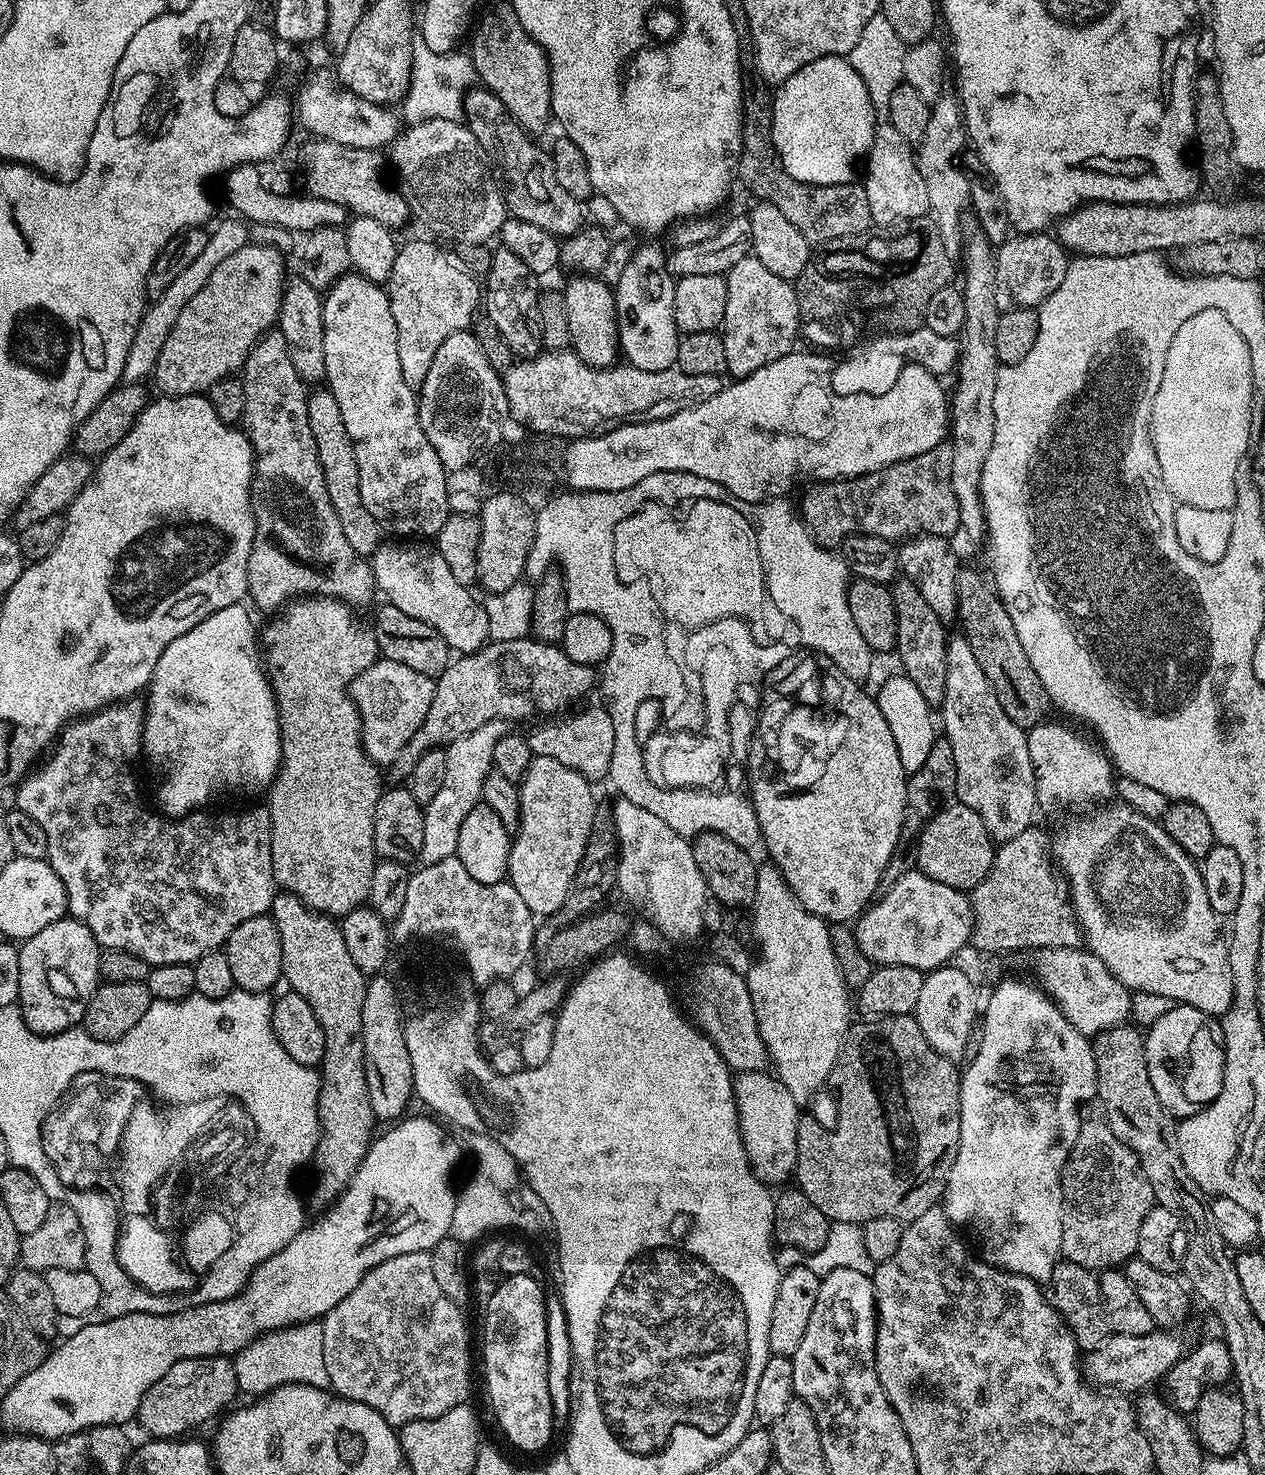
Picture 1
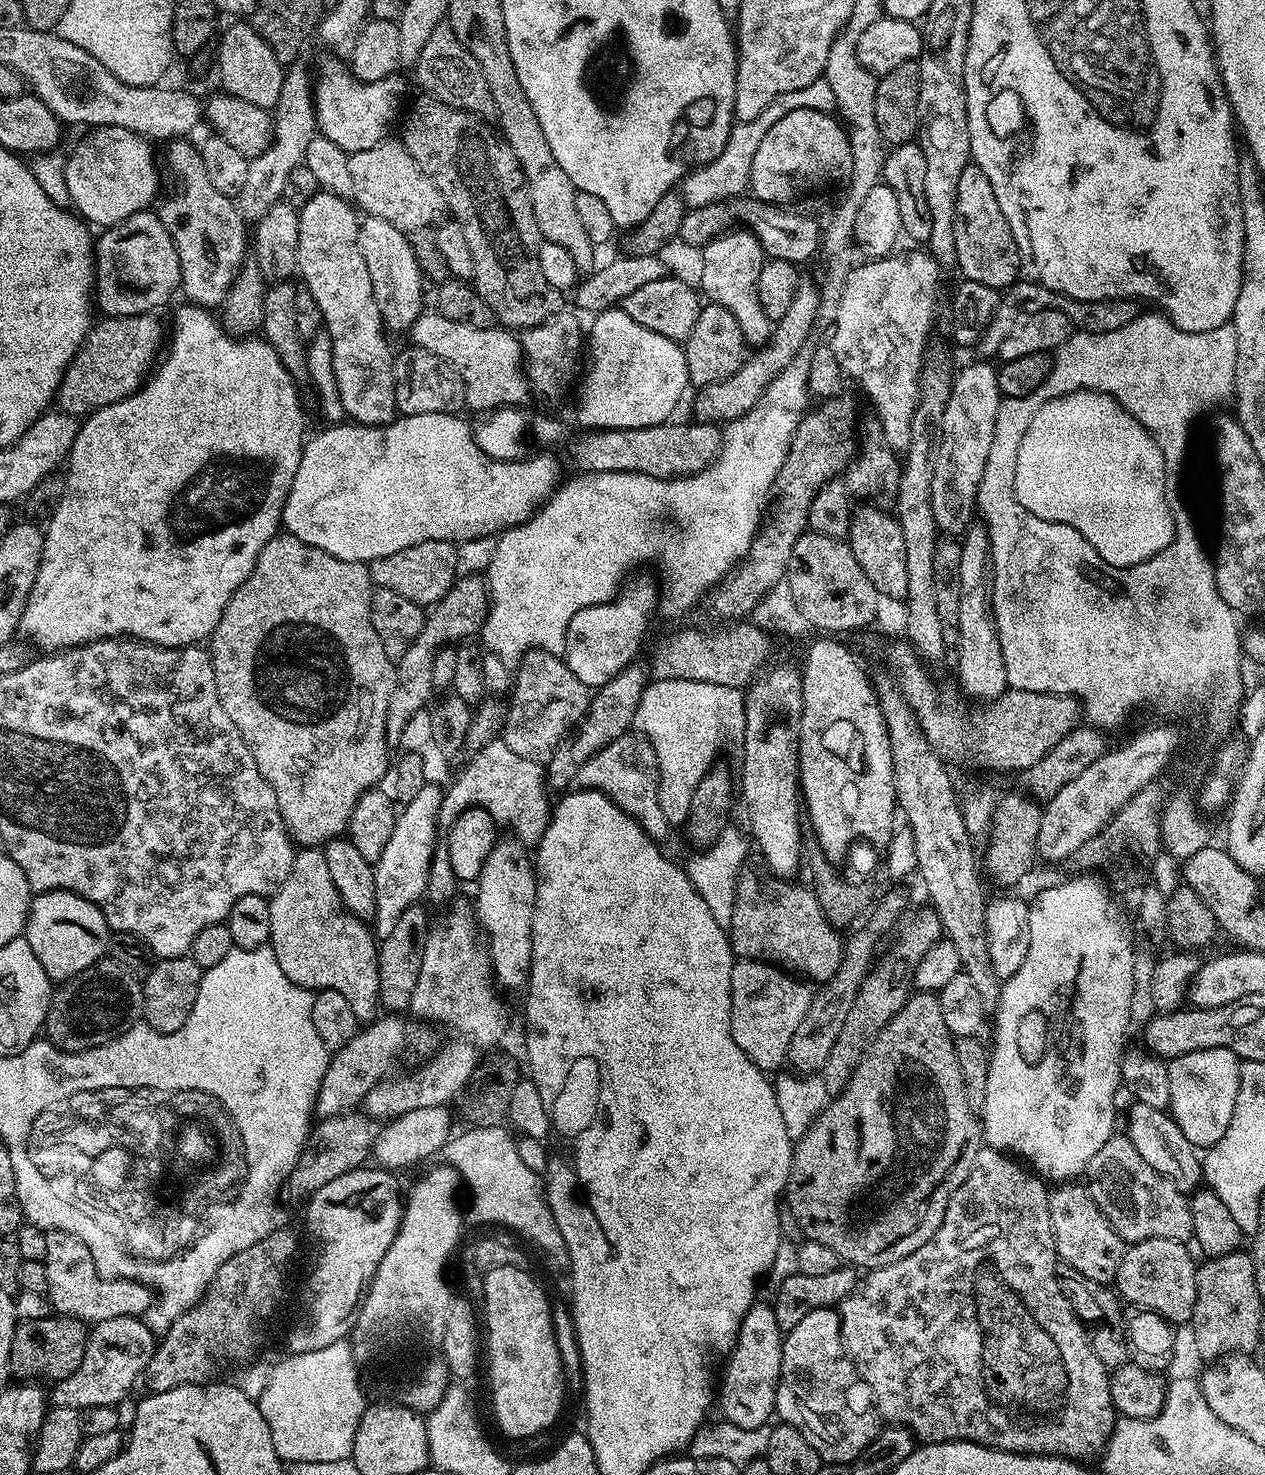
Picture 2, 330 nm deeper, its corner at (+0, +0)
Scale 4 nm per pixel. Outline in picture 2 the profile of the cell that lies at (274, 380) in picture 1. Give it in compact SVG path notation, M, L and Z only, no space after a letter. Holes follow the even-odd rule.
M173 138L167 141L168 164L172 167L174 175L180 179L180 189L158 208L160 221L170 230L170 236L174 238L174 244L180 258L180 288L185 292L191 303L199 304L209 310L223 305L234 278L240 272L246 257L250 252L250 228L243 214L240 212L239 203L233 197L220 193L210 182L206 174L206 166L200 157L200 149L188 138Z

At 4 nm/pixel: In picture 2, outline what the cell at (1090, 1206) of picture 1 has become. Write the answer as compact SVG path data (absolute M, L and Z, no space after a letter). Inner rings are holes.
M1114 1134L1090 1158L1086 1169L1086 1187L1090 1198L1102 1210L1110 1226L1126 1242L1166 1238L1188 1242L1192 1240L1192 1219L1190 1218L1189 1197L1176 1188L1157 1170L1142 1160L1141 1155L1124 1134Z

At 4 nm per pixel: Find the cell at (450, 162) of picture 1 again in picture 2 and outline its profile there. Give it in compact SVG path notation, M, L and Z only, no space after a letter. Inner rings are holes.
M385 138L378 146L370 146L370 150L358 150L349 155L350 175L354 182L352 200L361 213L386 218L390 226L411 234L416 228L435 225L445 215L446 209L438 186L434 186L418 162L410 158L403 143L392 139Z

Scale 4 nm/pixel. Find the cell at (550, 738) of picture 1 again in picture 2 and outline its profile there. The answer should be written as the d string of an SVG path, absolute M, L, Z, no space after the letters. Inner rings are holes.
M534 648L521 658L515 669L511 696L512 700L507 701L508 716L502 733L504 744L510 746L514 754L522 754L522 758L547 762L558 742L583 720L590 690L574 678L574 670L570 670L560 656Z

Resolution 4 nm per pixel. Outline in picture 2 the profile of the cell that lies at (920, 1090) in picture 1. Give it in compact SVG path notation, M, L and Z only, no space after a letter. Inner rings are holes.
M913 991L902 1006L902 1010L892 1017L886 1027L865 1048L850 1082L845 1086L843 1092L839 1093L831 1103L822 1109L819 1116L816 1117L816 1121L806 1130L806 1134L795 1141L792 1149L792 1169L788 1175L786 1189L787 1211L792 1212L797 1220L799 1231L807 1239L822 1242L822 1246L830 1246L830 1250L834 1250L834 1254L838 1254L838 1258L845 1265L875 1265L876 1258L882 1255L891 1244L896 1243L900 1236L908 1235L916 1226L918 1210L915 1204L926 1199L935 1190L944 1175L955 1166L956 1159L959 1158L964 1146L970 1143L975 1136L981 1135L982 1125L968 1099L964 1079L958 1066L956 1045L957 1041L954 1039L952 1031L948 1029L945 1020L942 1019L939 995L934 992Z

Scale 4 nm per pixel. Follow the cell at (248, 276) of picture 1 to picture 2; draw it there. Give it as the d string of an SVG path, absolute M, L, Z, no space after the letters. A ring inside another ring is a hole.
M149 314L97 319L84 339L84 345L64 372L58 393L59 411L84 418L97 408L105 408L107 404L133 396L144 387L166 344L166 328L160 325L158 317Z

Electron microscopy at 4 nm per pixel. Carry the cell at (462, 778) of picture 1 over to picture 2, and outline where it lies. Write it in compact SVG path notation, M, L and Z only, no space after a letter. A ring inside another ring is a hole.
M429 782L422 786L422 790L418 790L415 798L410 798L410 802L403 805L402 811L396 818L394 834L390 834L390 842L386 842L386 850L382 850L382 858L378 858L378 862L374 865L376 870L374 886L378 890L378 910L374 921L374 932L377 937L382 938L386 934L392 933L399 916L411 904L417 903L428 891L428 874L432 869L432 855L435 854L438 847L436 832L438 833L438 810L440 809L441 795L441 785Z

